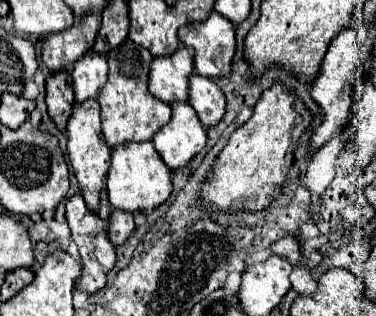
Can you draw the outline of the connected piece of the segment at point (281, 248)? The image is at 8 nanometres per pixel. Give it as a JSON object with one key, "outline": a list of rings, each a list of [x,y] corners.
{"outline":[[[282,238],[274,246],[270,246],[270,250],[272,254],[278,254],[278,256],[290,256],[292,252],[298,254],[298,244],[296,244],[296,238]]]}

